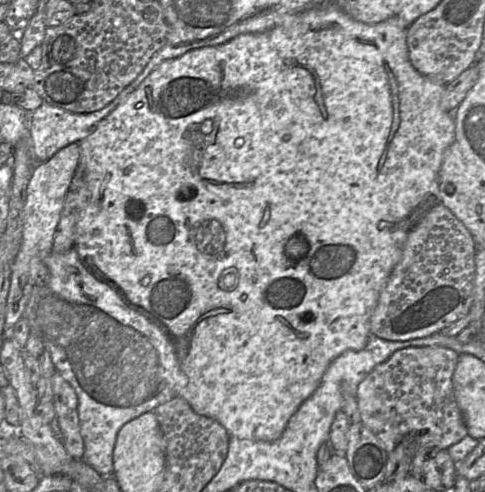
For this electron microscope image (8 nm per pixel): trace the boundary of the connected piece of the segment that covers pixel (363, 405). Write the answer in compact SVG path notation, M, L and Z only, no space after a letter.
M408 347L394 352L359 384L355 398L361 422L383 443L387 453L402 449L413 458L420 450L448 449L468 436L452 383L459 356L457 352L446 347Z

